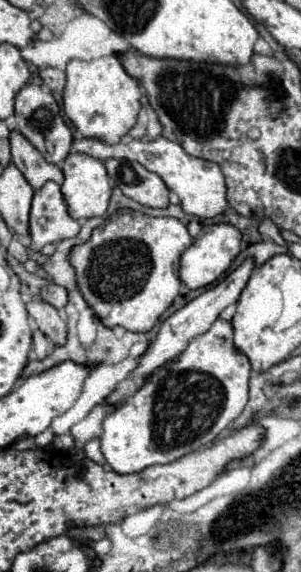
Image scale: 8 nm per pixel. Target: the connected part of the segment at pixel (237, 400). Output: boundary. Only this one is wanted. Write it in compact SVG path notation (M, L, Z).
M218 319L206 333L194 337L176 359L156 369L130 399L104 417L104 435L100 437L100 443L104 459L112 471L118 475L130 475L140 473L152 465L172 463L186 453L192 453L198 447L210 443L220 431L232 425L248 401L248 379L252 373L246 355L236 351L232 337L232 325Z

